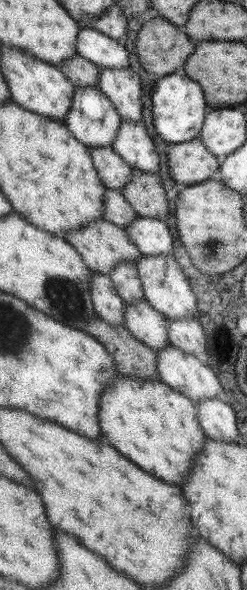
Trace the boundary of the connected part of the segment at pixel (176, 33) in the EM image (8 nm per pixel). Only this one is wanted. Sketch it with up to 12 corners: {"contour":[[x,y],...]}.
{"contour":[[164,17],[136,34],[138,62],[160,78],[180,70],[194,44]]}

